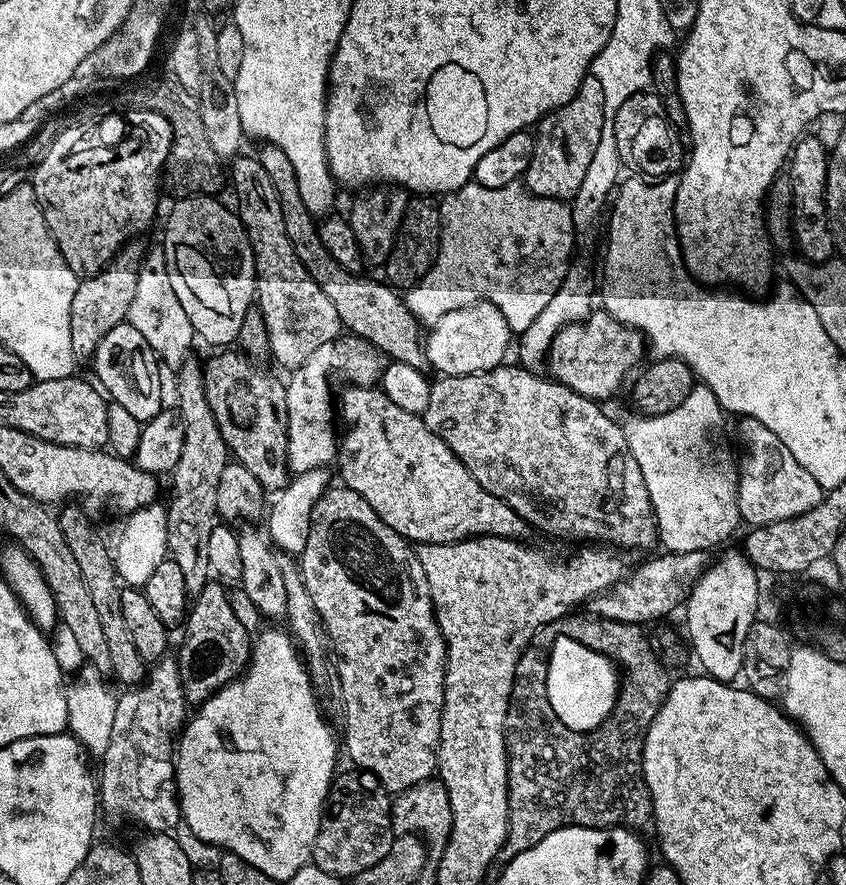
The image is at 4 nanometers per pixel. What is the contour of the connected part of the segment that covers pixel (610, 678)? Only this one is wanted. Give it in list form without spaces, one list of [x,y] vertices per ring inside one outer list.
[[[565,636],[552,644],[548,654],[546,694],[556,717],[570,730],[592,732],[597,728],[612,713],[620,682],[617,665],[593,648]]]

